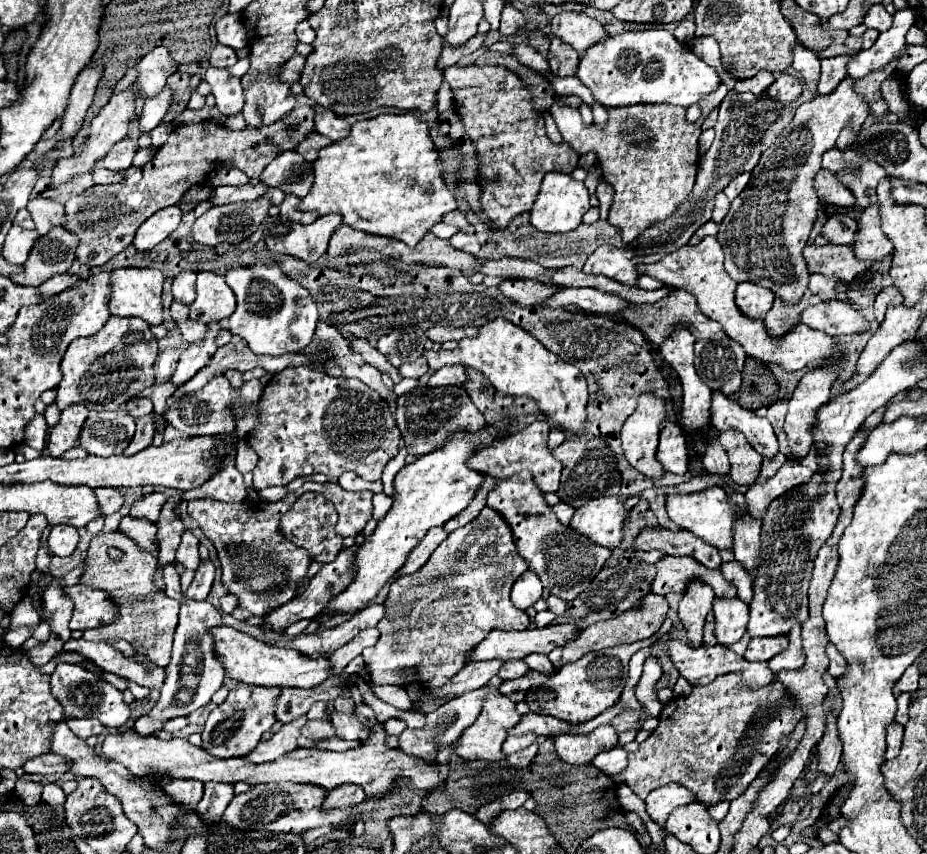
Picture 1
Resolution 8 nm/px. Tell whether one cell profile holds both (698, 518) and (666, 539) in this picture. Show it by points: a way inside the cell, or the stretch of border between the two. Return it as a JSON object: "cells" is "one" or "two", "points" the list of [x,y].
{"cells":"two","points":[[681,528],[692,532],[696,537],[702,538],[705,542],[715,546],[716,549],[720,549]]}

